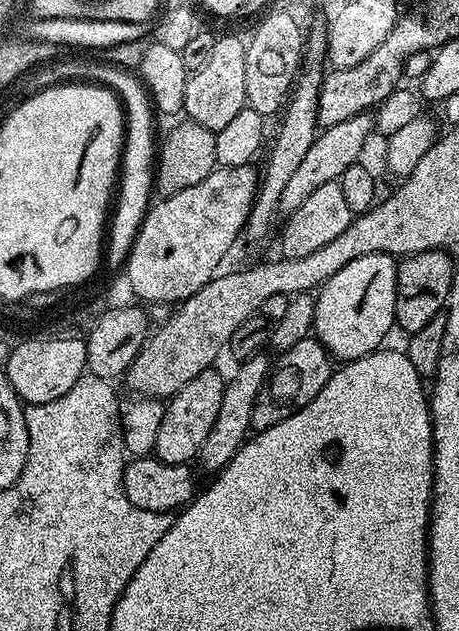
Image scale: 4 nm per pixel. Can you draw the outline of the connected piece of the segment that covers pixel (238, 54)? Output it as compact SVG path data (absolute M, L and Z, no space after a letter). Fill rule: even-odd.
M216 36L214 51L206 61L206 66L202 70L191 73L186 82L186 94L184 95L183 115L187 119L193 120L198 126L206 126L211 132L218 133L222 126L226 126L238 115L238 110L246 107L246 44L236 36Z

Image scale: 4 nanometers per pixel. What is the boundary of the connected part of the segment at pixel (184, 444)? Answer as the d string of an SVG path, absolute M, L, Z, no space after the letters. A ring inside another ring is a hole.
M215 367L202 370L202 374L190 378L190 382L182 386L182 390L167 397L163 405L162 422L152 448L156 459L167 464L191 465L199 457L202 442L206 442L206 434L210 434L210 430L214 428L214 422L218 420L218 410L222 410L226 380L216 371Z

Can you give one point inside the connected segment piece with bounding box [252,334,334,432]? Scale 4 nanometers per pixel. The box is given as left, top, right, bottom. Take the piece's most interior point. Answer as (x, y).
(302, 369)

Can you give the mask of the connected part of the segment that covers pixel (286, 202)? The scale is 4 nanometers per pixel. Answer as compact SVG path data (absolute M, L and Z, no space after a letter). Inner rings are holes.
M359 112L346 122L338 122L338 126L323 129L310 146L310 150L306 150L306 158L302 158L298 170L294 170L294 178L286 182L286 188L282 190L280 198L279 211L284 214L296 212L298 206L302 206L302 202L306 202L306 198L310 198L310 194L318 190L318 186L339 181L342 173L363 157L360 155L364 152L364 143L367 142L368 135L373 135L373 132L374 120L368 112Z

